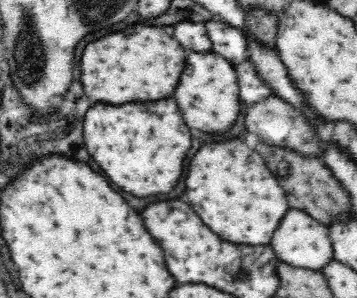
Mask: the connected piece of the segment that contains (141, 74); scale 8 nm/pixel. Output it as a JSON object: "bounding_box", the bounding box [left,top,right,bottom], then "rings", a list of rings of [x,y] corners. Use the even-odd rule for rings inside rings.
{"bounding_box":[80,27,186,103],"rings":[[[130,27],[126,33],[112,33],[88,45],[80,69],[86,95],[98,103],[152,103],[172,99],[186,67],[182,45],[160,27]]]}

